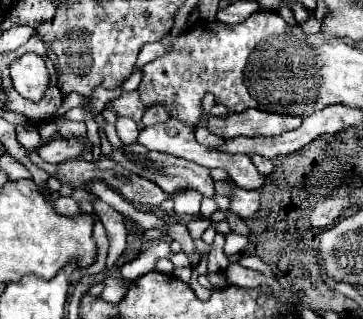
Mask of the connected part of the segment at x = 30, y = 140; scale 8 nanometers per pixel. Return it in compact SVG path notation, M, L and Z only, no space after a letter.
M16 127L16 135L18 141L24 145L24 149L28 151L38 151L38 147L42 145L42 139L38 135L38 129L28 129L28 127Z

